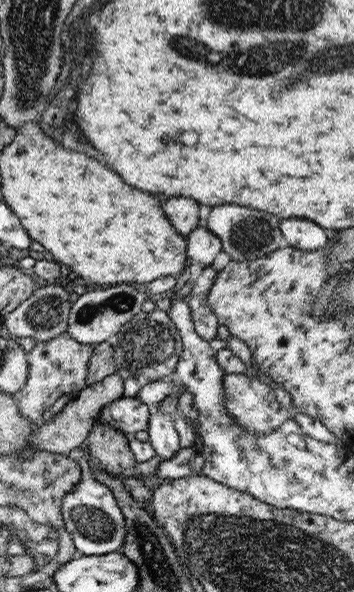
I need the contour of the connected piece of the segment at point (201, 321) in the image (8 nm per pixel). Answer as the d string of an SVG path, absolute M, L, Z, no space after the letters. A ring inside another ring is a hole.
M212 265L203 267L201 274L190 288L189 298L186 302L194 332L209 343L214 343L218 323L206 300L207 293L217 272L212 268Z

